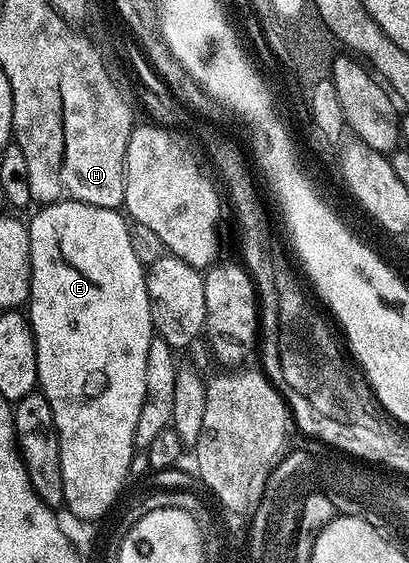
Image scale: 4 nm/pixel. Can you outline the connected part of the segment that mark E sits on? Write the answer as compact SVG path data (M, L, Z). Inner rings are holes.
M60 200L56 204L43 205L32 216L32 221L27 221L28 237L30 238L30 266L32 267L32 281L30 282L30 290L28 291L28 303L26 305L26 315L32 324L32 333L34 334L34 342L36 343L36 357L38 358L38 366L36 367L36 378L38 381L39 391L43 392L46 402L50 402L50 410L54 414L54 426L56 433L60 436L60 473L62 474L62 486L64 487L64 504L75 513L79 513L80 517L88 519L98 518L99 512L104 512L104 508L108 508L109 500L116 496L116 489L120 488L120 480L124 480L125 469L132 467L132 453L136 451L136 427L138 426L138 414L142 414L142 402L146 398L146 350L150 350L150 342L154 335L152 329L152 316L154 317L154 305L152 299L148 297L148 278L146 275L145 261L140 261L140 256L136 253L136 248L132 245L132 232L128 229L129 221L125 219L117 209L103 208L102 206L94 206L86 202L78 202L77 200Z

